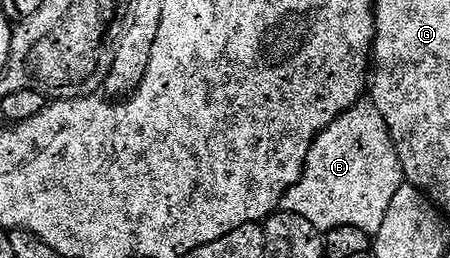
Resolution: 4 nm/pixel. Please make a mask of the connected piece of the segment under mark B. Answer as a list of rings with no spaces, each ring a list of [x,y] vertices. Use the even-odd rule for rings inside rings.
[[[360,101],[356,103],[355,106],[350,107],[341,117],[334,119],[334,121],[315,138],[313,145],[309,149],[309,157],[303,170],[303,176],[297,181],[297,185],[293,185],[287,190],[281,207],[282,210],[288,211],[289,213],[297,213],[297,217],[305,217],[307,221],[314,224],[315,227],[318,227],[319,230],[324,233],[333,230],[335,227],[356,226],[357,229],[361,229],[365,234],[373,237],[379,232],[381,225],[385,221],[385,213],[389,209],[389,201],[393,201],[397,189],[404,186],[404,183],[405,176],[403,167],[399,163],[399,154],[395,148],[395,143],[391,139],[391,130],[385,125],[385,117],[381,117],[381,113],[375,108],[374,103],[370,101]]]

